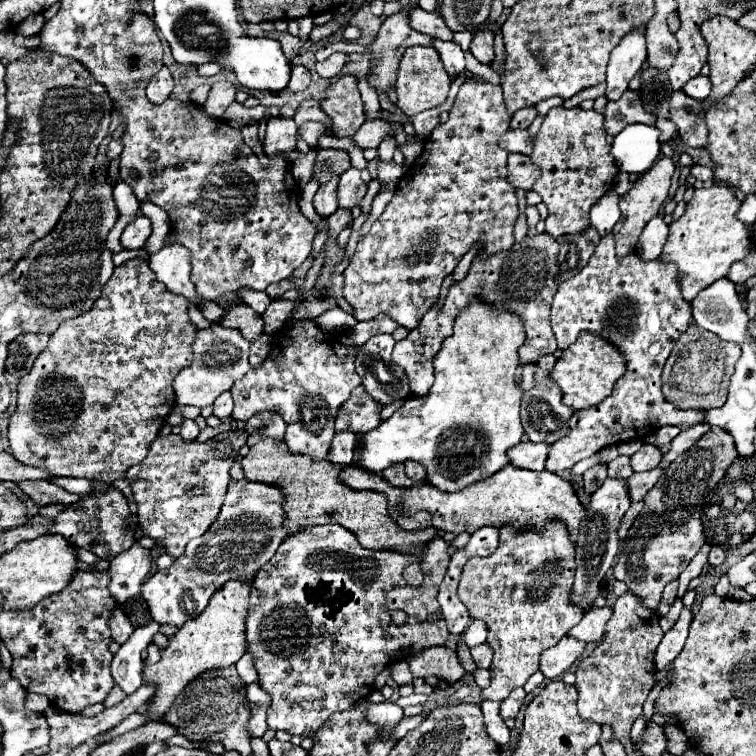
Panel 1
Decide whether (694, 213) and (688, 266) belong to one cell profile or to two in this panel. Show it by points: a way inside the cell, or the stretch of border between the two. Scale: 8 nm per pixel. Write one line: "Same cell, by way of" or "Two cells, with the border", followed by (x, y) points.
Same cell, by way of (693, 240)

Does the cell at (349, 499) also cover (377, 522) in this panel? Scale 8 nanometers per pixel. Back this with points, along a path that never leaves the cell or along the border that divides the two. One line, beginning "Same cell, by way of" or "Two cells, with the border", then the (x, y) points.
Same cell, by way of (363, 507)

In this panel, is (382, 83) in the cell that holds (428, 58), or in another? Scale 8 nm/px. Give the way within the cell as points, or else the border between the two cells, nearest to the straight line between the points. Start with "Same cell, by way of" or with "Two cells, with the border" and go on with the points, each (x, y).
Two cells, with the border (397, 87), (401, 58), (403, 57), (403, 54), (406, 52), (406, 49), (410, 48), (411, 46), (432, 47)

